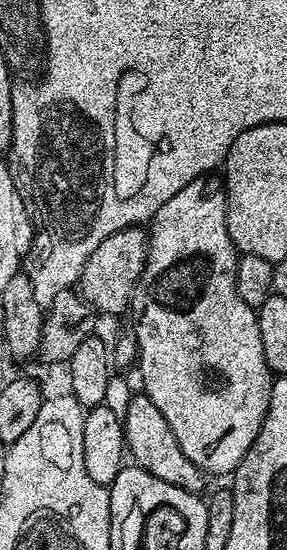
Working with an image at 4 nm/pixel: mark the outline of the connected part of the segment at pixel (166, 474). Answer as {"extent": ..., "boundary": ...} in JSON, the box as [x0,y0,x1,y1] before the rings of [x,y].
{"extent":[123,392,206,491],"boundary":[[[143,392],[132,395],[123,417],[125,424],[125,449],[128,457],[136,465],[142,466],[151,476],[159,476],[159,480],[167,480],[167,484],[175,484],[184,490],[204,491],[206,475],[187,456],[183,456],[183,448],[179,448],[179,440],[175,440],[175,432],[171,432],[171,424],[163,420],[163,412],[151,404],[151,400]]]}

